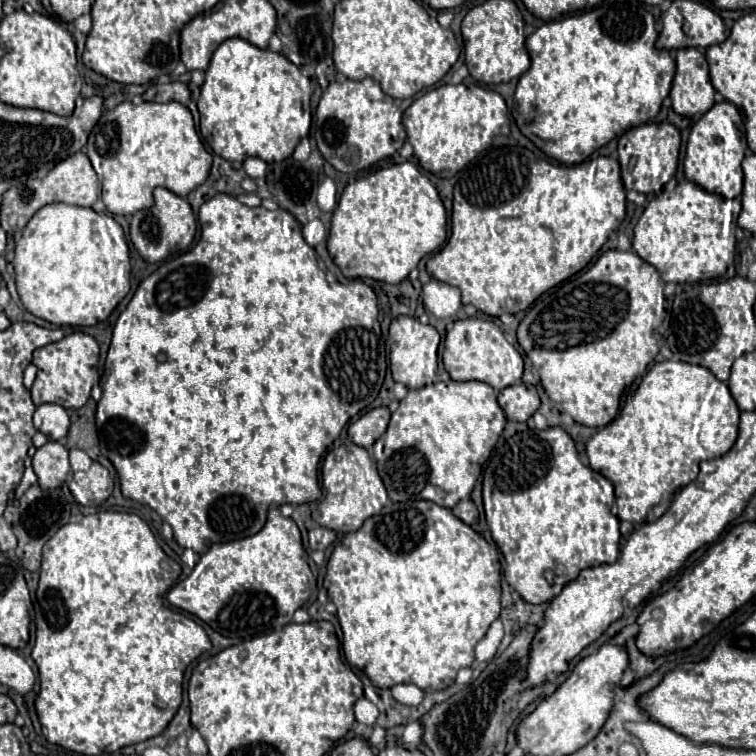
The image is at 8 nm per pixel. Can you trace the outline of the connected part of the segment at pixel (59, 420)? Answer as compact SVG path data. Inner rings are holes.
M42 404L34 412L34 426L50 440L60 440L68 434L70 418L58 404Z

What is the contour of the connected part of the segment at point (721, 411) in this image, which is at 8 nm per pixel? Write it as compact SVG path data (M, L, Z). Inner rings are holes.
M676 360L656 362L640 380L638 388L626 398L618 416L598 430L586 444L590 468L606 476L614 484L618 500L616 516L632 524L656 522L668 508L674 494L698 476L698 464L726 454L738 438L740 408L734 402L728 386L718 380L708 368Z

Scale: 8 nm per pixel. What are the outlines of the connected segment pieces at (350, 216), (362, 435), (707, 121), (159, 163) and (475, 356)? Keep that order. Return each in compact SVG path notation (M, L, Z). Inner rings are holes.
M404 162L372 172L344 188L332 214L327 249L346 278L374 278L388 284L400 284L426 254L436 252L446 242L446 236L446 210L434 184L416 168L416 164Z
M386 406L374 408L374 410L362 414L356 422L352 422L348 426L348 438L354 444L370 450L372 444L386 432L388 420L390 420L390 410Z
M732 102L714 104L692 128L684 156L684 174L690 182L724 198L738 198L742 194L740 162L746 154L744 118Z
M122 102L114 110L106 110L90 132L86 154L98 174L102 188L100 196L102 195L102 202L106 204L106 210L122 216L150 208L154 202L152 190L158 186L164 186L178 196L190 194L194 188L206 182L212 168L212 156L206 152L202 140L198 138L190 110L178 102L142 102L140 106L134 106L132 102Z
M466 318L454 322L452 330L446 334L442 360L452 380L480 380L490 384L494 390L512 386L522 378L524 372L524 360L520 352L506 340L504 332L494 322L480 318Z

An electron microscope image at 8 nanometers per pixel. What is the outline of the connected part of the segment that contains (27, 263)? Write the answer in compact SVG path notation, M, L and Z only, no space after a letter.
M48 204L40 208L16 242L14 270L18 274L18 294L24 308L56 326L94 326L106 320L130 292L130 248L122 226L111 214L82 206Z

